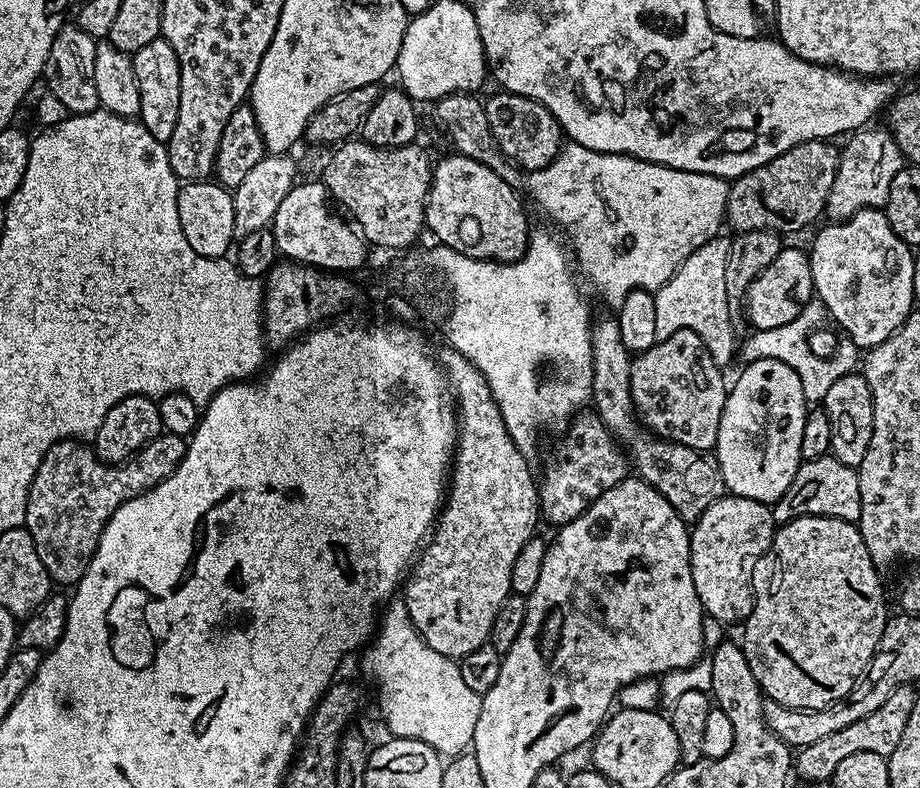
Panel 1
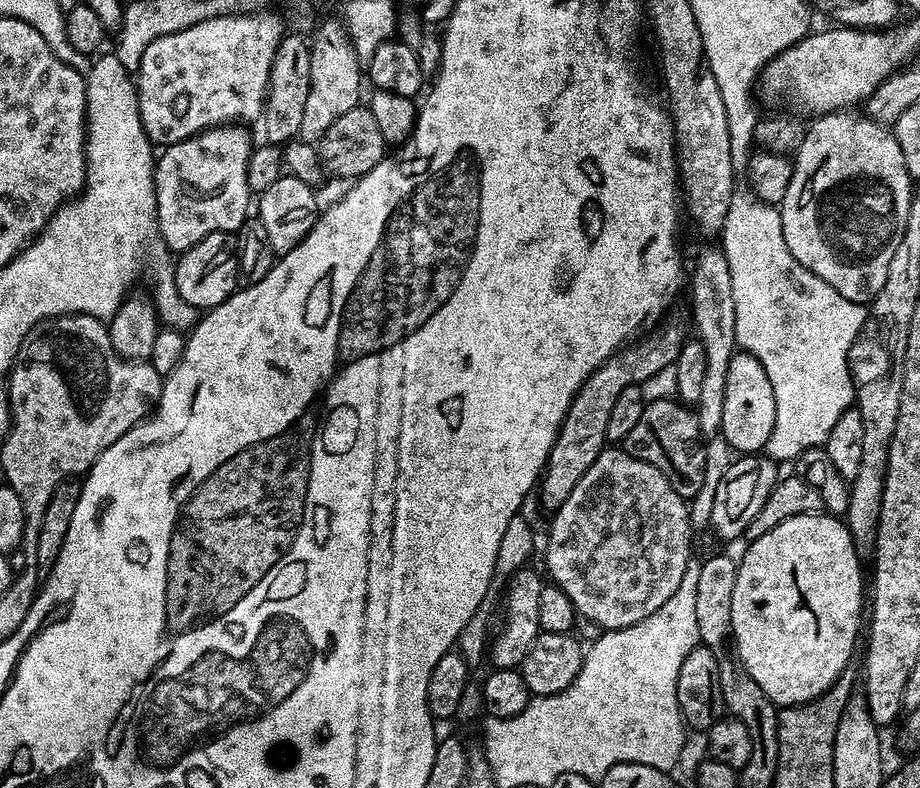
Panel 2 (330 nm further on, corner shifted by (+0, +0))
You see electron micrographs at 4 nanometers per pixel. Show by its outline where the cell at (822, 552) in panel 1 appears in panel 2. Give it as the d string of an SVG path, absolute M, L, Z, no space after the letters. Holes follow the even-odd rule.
M817 514L815 516L795 516L786 518L786 522L781 522L774 526L774 530L766 530L762 538L751 541L747 545L748 549L744 552L744 557L739 557L736 569L738 578L734 582L734 594L732 595L732 609L730 618L732 619L732 639L736 649L737 657L744 668L762 686L762 690L777 706L787 706L790 704L805 704L814 698L818 698L842 674L844 668L853 663L852 651L856 648L856 635L861 635L862 620L860 624L860 611L866 608L866 572L860 569L862 557L856 552L855 543L851 538L851 530L843 519L831 514Z

